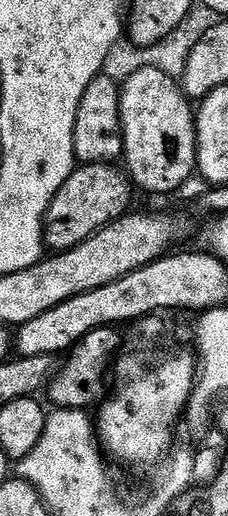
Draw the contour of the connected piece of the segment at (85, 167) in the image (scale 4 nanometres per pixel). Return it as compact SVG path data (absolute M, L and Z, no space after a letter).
M111 163L80 164L70 174L70 178L66 178L66 182L48 205L42 225L42 237L52 247L53 253L77 248L83 240L90 239L95 232L112 221L119 220L129 211L128 198L133 189L130 187L129 177L121 172Z

